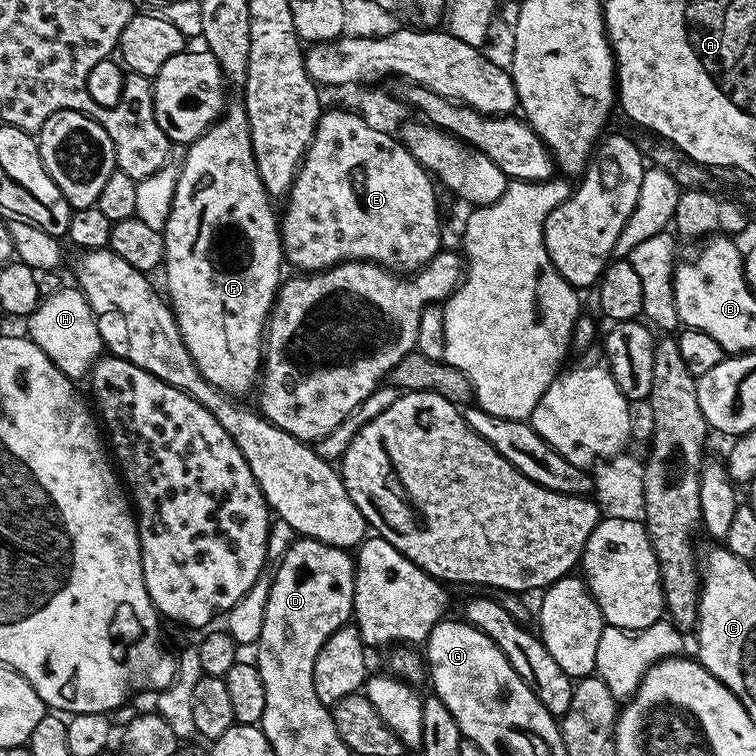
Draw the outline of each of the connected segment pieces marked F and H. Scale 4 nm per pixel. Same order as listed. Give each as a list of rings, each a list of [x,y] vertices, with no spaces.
[[[229,99],[225,103],[223,113],[219,120],[204,131],[192,144],[187,145],[188,152],[180,164],[178,182],[174,190],[174,198],[170,206],[168,221],[164,227],[164,262],[162,273],[164,280],[168,283],[166,299],[172,306],[172,312],[176,315],[178,330],[182,334],[182,342],[186,342],[186,350],[190,350],[190,358],[194,358],[194,366],[206,378],[206,382],[213,384],[215,388],[233,398],[244,398],[248,391],[255,389],[258,377],[262,372],[262,361],[264,359],[264,346],[266,343],[266,325],[272,314],[272,305],[276,303],[276,294],[280,291],[282,275],[280,276],[280,264],[284,260],[284,249],[280,247],[280,225],[277,213],[272,213],[273,201],[268,192],[262,186],[262,178],[258,174],[258,166],[254,162],[254,150],[250,142],[250,130],[248,129],[248,115],[244,109],[243,99]]]
[[[63,286],[56,294],[41,299],[36,309],[26,318],[28,324],[27,339],[32,340],[66,374],[73,382],[91,373],[93,364],[100,359],[105,351],[104,340],[98,334],[96,317],[90,310],[90,302],[80,292],[79,287]]]

